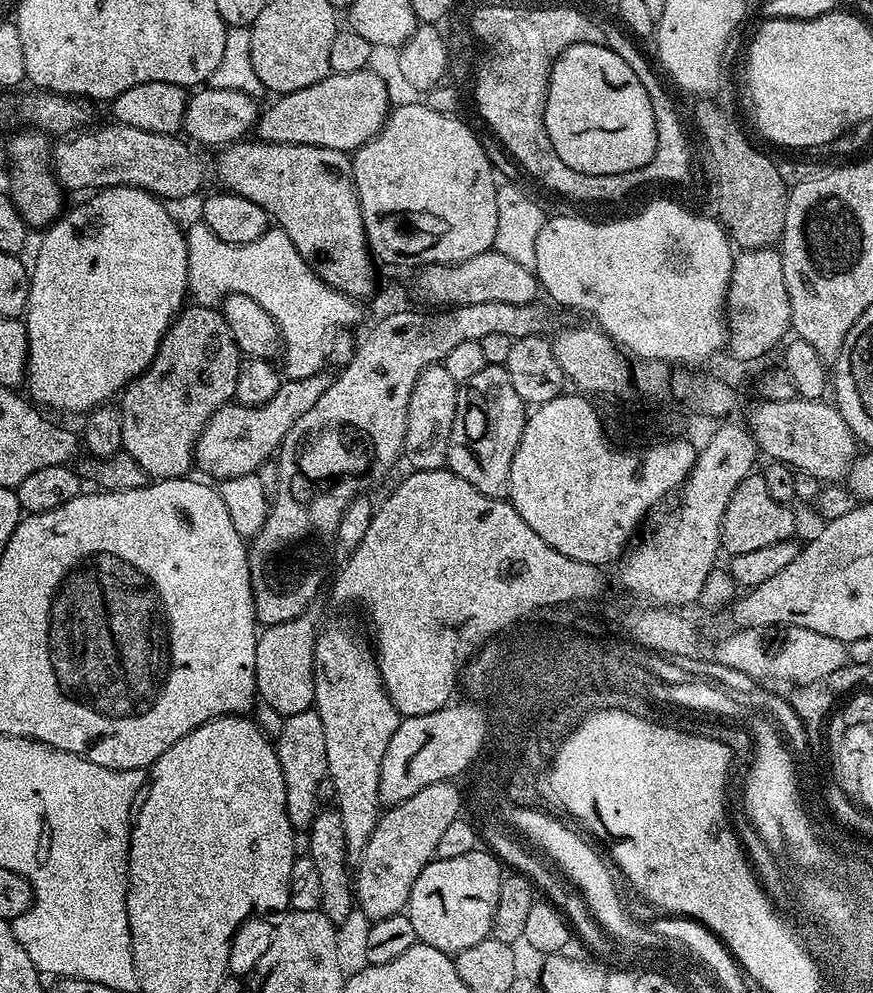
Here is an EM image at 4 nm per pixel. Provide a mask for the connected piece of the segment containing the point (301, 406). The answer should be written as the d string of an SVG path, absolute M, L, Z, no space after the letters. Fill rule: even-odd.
M321 370L315 372L310 378L285 379L280 385L278 394L264 404L241 404L239 402L223 404L208 419L208 425L202 430L202 434L198 438L194 457L195 467L201 468L205 472L205 474L203 473L205 477L213 476L213 478L208 478L216 482L238 478L239 475L259 473L260 469L277 455L280 443L286 438L290 426L294 426L294 422L298 422L298 418L302 418L302 414L306 414L306 410L310 410L310 406L314 406L314 402L318 402L318 398L322 398L322 394L326 394L326 390L330 390L333 377L327 376L326 373L327 371Z

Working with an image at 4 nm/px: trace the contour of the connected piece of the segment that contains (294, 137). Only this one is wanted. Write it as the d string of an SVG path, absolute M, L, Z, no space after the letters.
M371 67L354 74L332 72L326 78L306 86L306 90L294 90L275 97L268 109L259 113L255 135L275 144L301 144L322 146L339 152L355 153L366 142L373 140L388 121L388 84L372 72Z

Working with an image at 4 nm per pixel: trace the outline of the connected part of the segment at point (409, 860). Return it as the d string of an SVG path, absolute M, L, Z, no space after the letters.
M447 780L438 782L434 786L426 786L426 790L418 790L418 794L414 794L414 798L406 798L401 804L391 805L391 807L381 815L380 821L374 826L374 834L370 834L370 842L366 842L366 850L358 858L358 864L360 864L360 866L358 868L356 866L354 870L354 904L358 911L368 916L370 921L398 916L407 909L408 901L410 900L410 890L414 890L414 882L418 882L418 874L422 874L424 867L426 867L431 860L436 859L436 851L438 850L438 842L441 835L448 829L450 822L454 822L461 815L460 792L455 788L456 786L455 783Z

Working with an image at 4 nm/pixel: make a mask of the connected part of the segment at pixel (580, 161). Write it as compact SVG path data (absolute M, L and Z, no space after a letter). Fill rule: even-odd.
M607 43L598 44L575 44L570 46L565 52L560 53L560 57L554 62L552 73L548 79L548 97L544 103L544 121L546 122L546 134L550 138L550 146L554 146L554 154L570 166L570 170L578 170L582 174L610 175L626 174L628 171L638 170L646 166L654 157L656 127L654 126L654 112L650 106L650 95L642 86L641 79L631 70L626 57L620 57L614 48L609 48Z

